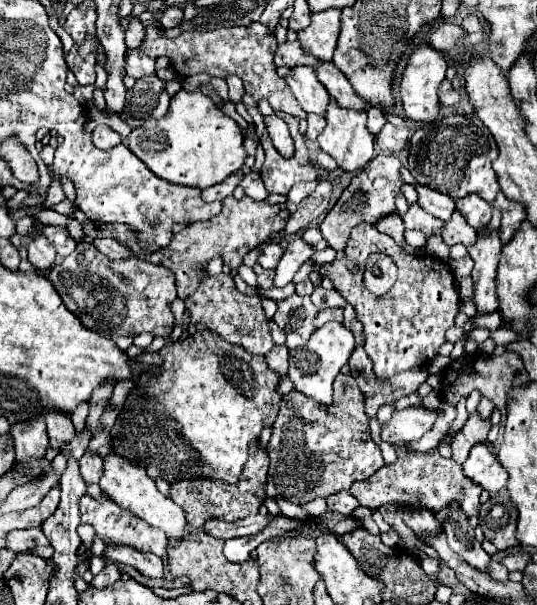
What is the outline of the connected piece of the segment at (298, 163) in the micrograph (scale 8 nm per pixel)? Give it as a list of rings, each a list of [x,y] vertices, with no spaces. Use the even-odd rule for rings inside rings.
[[[256,107],[256,113],[252,115],[254,119],[254,127],[256,127],[256,135],[264,147],[264,153],[266,153],[266,159],[264,159],[264,165],[260,169],[260,175],[262,175],[262,181],[268,189],[268,193],[278,193],[278,195],[286,195],[290,191],[290,187],[298,181],[316,181],[316,169],[310,165],[310,161],[304,157],[304,137],[298,133],[298,119],[296,117],[290,117],[286,113],[278,113],[280,119],[284,119],[288,123],[288,129],[290,129],[290,135],[296,143],[296,155],[292,159],[284,159],[272,145],[270,137],[268,137],[268,131],[266,131],[266,125],[264,125],[264,117],[258,113],[258,107]]]

